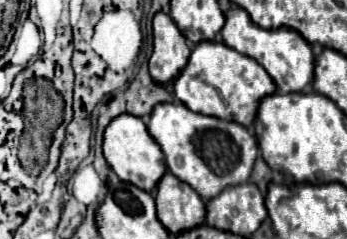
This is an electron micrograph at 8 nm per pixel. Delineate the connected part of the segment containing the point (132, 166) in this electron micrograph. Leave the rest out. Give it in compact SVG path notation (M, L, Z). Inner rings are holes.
M123 113L111 119L103 133L103 155L121 181L133 183L145 191L155 191L155 183L167 171L161 147L155 143L155 139L151 139L145 123L135 115Z

